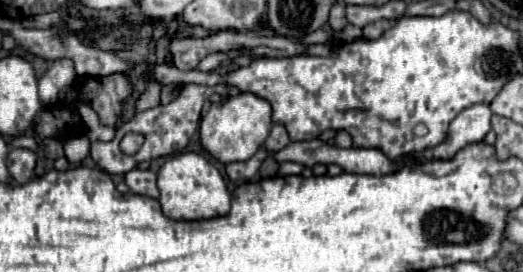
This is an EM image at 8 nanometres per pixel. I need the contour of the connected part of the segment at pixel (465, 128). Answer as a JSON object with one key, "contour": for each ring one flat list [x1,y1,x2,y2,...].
{"contour":[[476,104,462,110,450,124,448,136,436,148,428,148,424,152,412,154,412,158,434,158,434,160,452,160,454,154,470,144,482,142,484,136,492,130,490,126,492,110,486,104]]}

